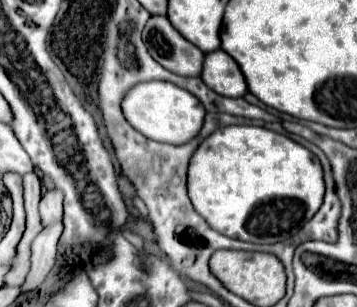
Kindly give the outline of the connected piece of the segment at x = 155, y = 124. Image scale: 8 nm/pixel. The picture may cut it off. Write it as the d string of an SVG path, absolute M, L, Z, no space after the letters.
M144 81L134 85L122 99L122 113L126 115L126 121L146 135L148 139L160 141L160 143L172 143L182 145L188 143L192 137L198 135L204 123L204 107L202 103L188 93L186 89L168 83L168 81Z

